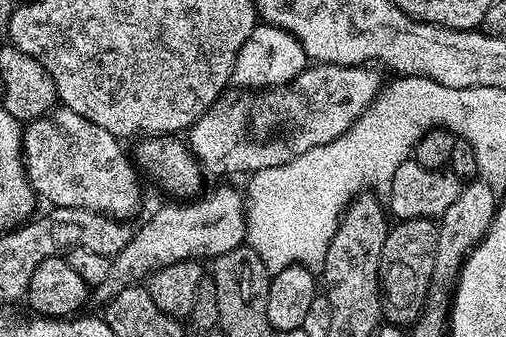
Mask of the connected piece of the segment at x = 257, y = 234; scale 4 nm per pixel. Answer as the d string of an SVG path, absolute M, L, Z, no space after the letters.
M402 75L393 78L393 83L381 86L380 93L375 101L368 106L354 125L342 133L334 141L326 145L318 145L290 161L286 165L278 165L270 169L262 169L255 172L247 180L246 210L244 220L246 221L246 243L254 249L254 253L262 253L262 259L266 259L270 265L270 273L282 270L282 265L288 266L290 259L298 263L298 257L322 257L326 249L330 249L330 241L336 232L336 225L340 216L348 208L348 204L357 195L376 189L380 179L376 175L368 175L368 163L388 163L392 165L397 162L396 147L415 148L418 138L416 135L424 135L420 132L420 123L430 123L432 119L444 119L445 123L488 123L488 99L480 103L480 95L476 95L476 111L472 111L472 95L456 95L456 89L444 91L446 85L438 81L430 81L426 77L414 77L413 75Z

